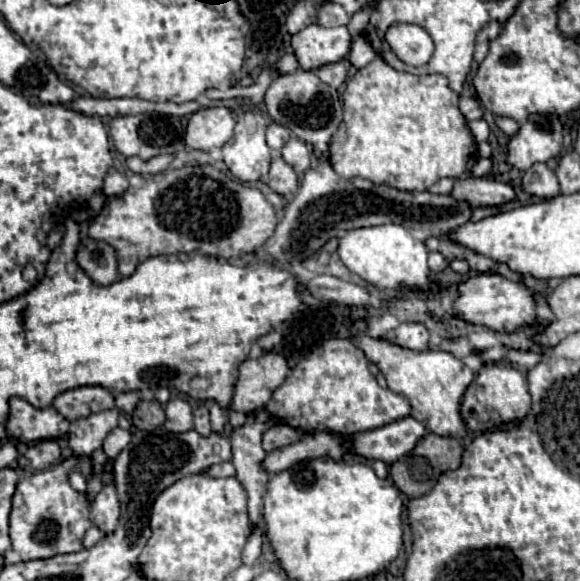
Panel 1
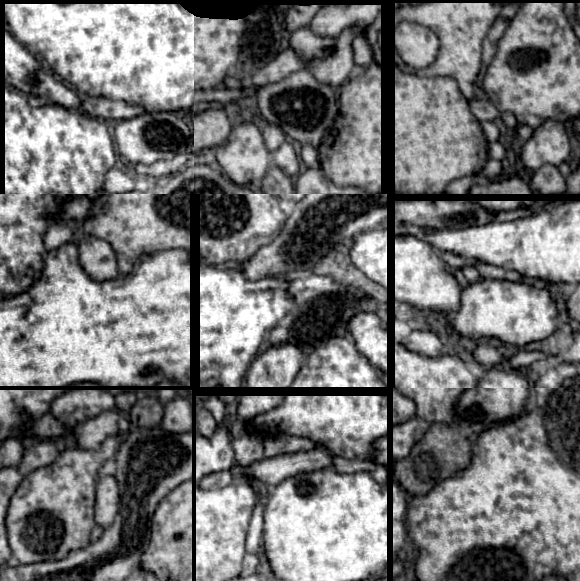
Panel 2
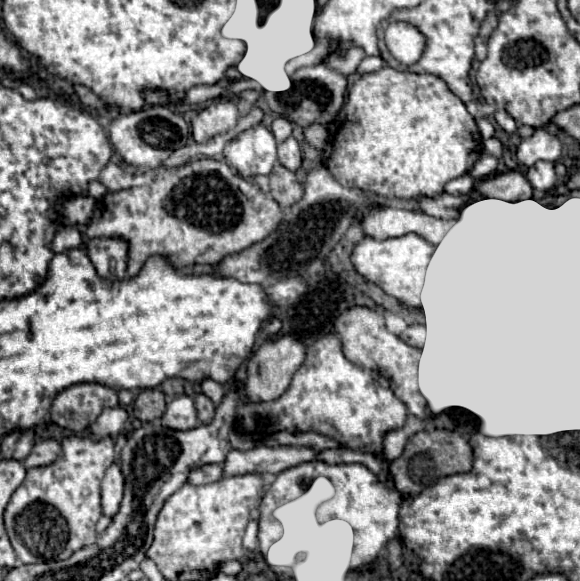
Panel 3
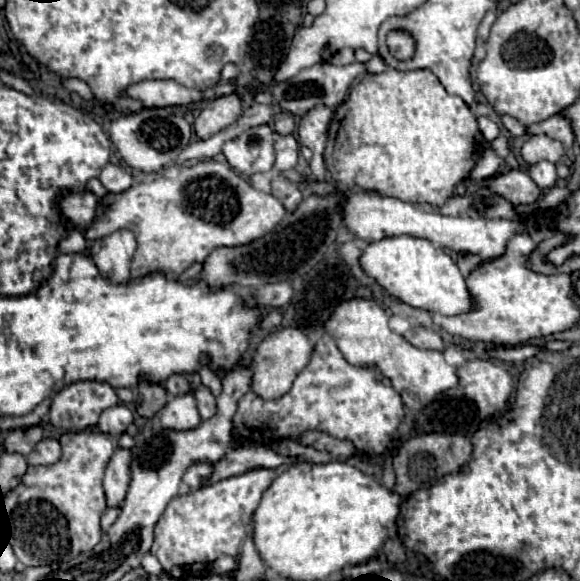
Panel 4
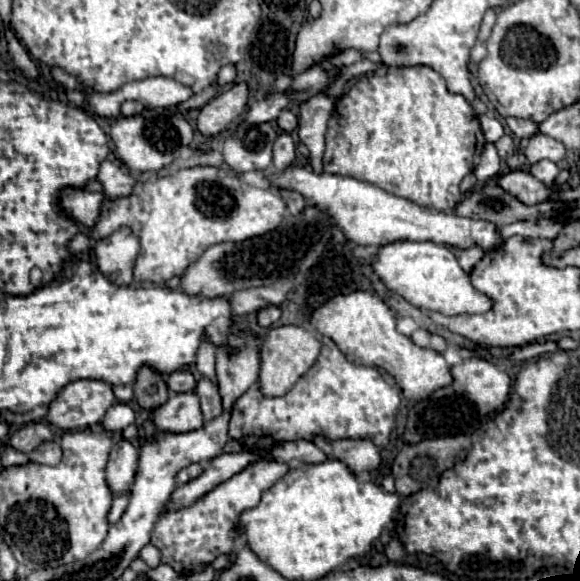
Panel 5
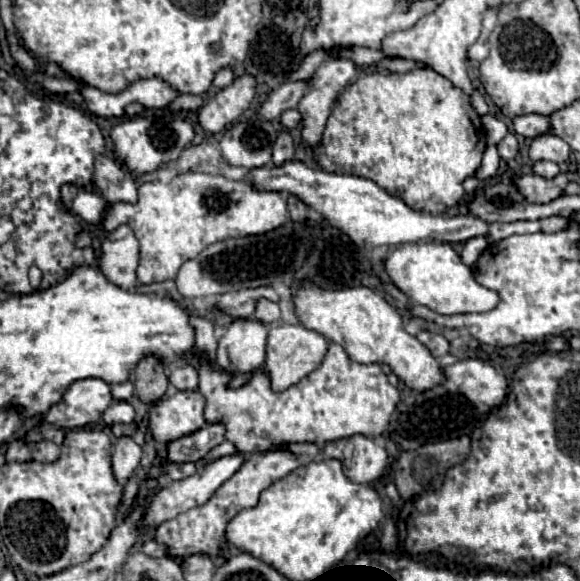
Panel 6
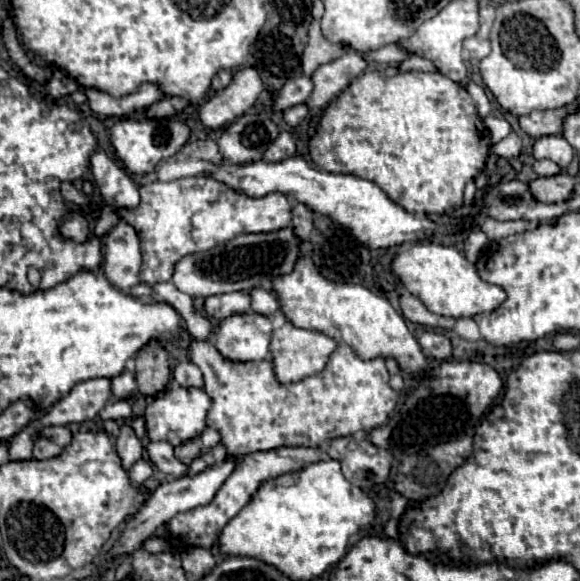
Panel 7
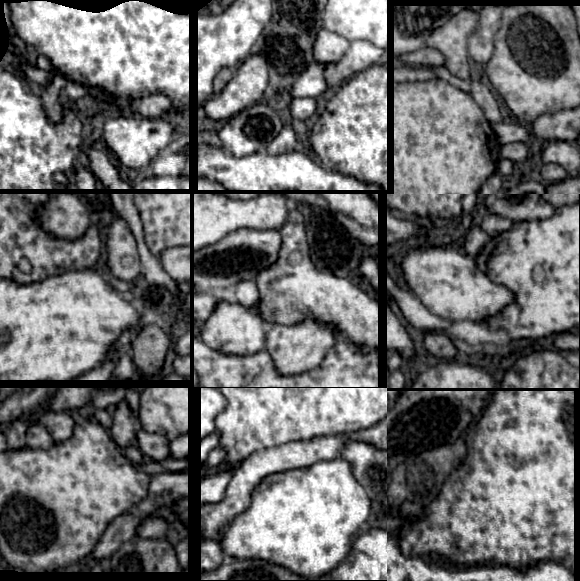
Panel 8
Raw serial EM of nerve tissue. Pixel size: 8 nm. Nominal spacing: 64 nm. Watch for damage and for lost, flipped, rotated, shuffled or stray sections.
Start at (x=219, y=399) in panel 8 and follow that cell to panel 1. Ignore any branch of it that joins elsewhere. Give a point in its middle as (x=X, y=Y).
(x=179, y=417)

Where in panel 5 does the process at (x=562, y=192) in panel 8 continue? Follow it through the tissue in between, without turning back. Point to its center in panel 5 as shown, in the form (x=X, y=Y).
(x=523, y=186)

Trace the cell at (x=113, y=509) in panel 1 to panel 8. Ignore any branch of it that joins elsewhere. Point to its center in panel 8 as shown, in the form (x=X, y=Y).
(x=124, y=433)

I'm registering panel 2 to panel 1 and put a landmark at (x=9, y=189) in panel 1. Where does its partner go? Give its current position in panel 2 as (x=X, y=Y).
(x=13, y=193)

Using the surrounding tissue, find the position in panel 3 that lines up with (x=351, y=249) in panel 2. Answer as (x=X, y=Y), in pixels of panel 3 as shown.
(x=345, y=249)

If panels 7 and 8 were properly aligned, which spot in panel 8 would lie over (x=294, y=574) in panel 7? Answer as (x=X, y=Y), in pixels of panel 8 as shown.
(x=301, y=573)

